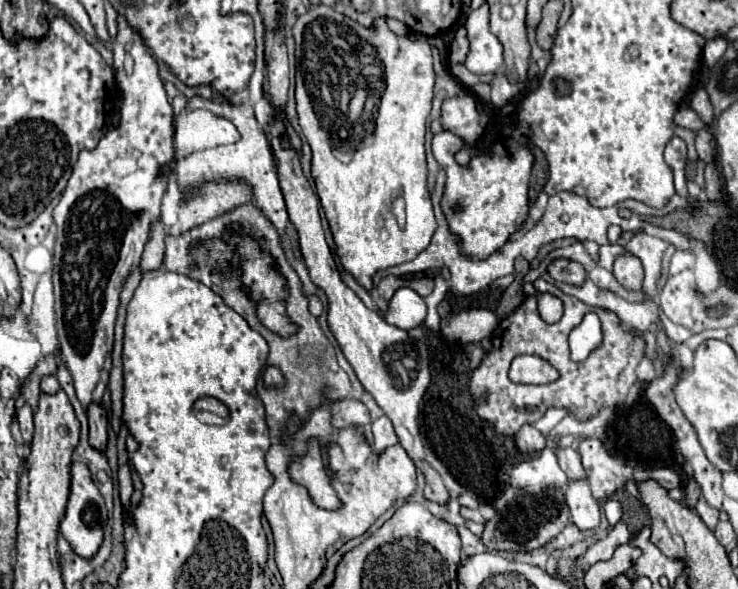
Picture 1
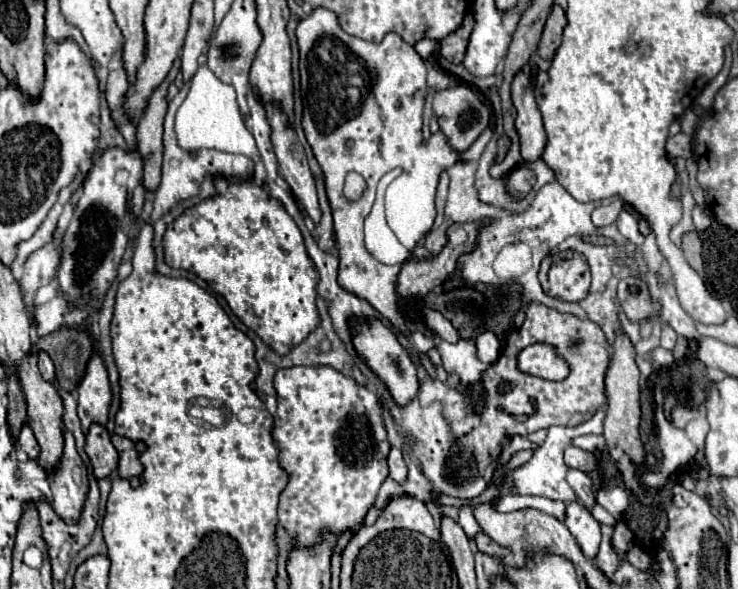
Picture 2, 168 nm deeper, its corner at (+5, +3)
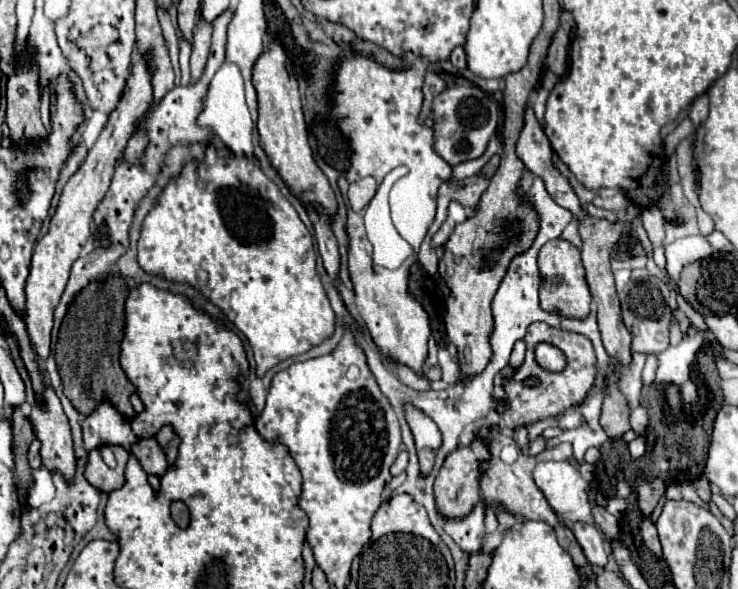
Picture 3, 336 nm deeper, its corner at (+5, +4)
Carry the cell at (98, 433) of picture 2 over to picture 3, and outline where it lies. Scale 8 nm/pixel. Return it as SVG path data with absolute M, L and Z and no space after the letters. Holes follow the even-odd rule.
M113 446L113 456L115 456L115 466L109 468L103 458L101 458L101 452L99 450L93 450L89 452L89 464L85 468L85 478L87 482L97 488L99 492L113 492L117 488L121 488L125 484L125 462L129 458L129 452L125 448L119 448L119 446Z

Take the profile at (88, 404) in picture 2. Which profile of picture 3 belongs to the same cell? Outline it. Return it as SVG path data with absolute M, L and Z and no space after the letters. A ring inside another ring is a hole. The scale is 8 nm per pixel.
M109 402L97 406L97 410L83 420L83 446L87 452L101 446L123 446L129 450L137 436L131 430L127 418L123 418Z

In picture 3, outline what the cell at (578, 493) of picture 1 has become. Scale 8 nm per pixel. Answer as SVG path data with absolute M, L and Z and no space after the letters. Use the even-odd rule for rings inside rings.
M577 522L573 524L573 534L577 538L577 542L581 544L585 556L587 556L587 562L591 566L599 566L603 568L607 564L607 552L605 552L605 540L601 536L601 532L591 526L591 524L583 524L583 522Z

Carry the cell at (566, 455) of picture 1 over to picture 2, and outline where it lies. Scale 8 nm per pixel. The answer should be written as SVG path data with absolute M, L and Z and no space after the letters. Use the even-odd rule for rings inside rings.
M569 469L569 475L567 475L567 483L571 485L571 489L575 491L575 495L579 497L579 501L585 505L585 507L593 507L595 503L595 487L593 487L593 481L579 469Z

